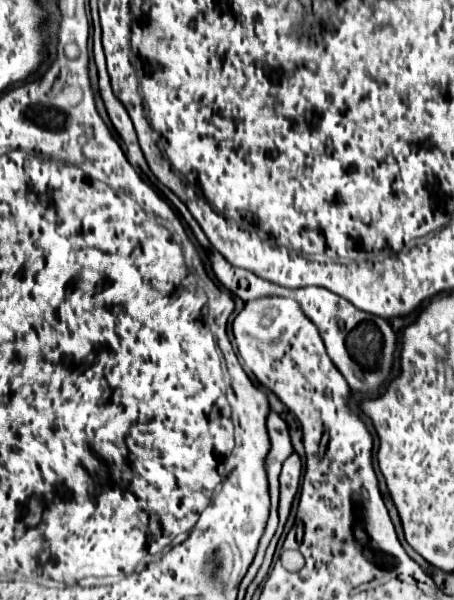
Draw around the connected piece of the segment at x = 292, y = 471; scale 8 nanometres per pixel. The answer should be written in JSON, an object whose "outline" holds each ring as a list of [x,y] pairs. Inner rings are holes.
{"outline":[[[292,453],[282,467],[280,473],[280,507],[278,507],[278,515],[280,515],[280,525],[284,527],[290,509],[292,509],[292,501],[294,495],[298,491],[300,485],[300,473],[302,473],[302,461],[298,457],[298,453]]]}

